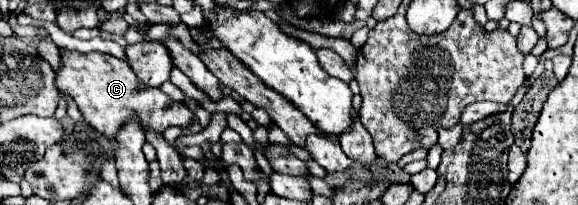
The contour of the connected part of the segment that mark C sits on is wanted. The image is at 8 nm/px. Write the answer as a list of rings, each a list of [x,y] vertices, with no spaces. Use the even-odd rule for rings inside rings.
[[[61,50],[61,66],[55,76],[55,88],[75,100],[85,120],[97,128],[97,132],[105,134],[107,138],[115,138],[121,124],[131,116],[137,114],[143,126],[153,128],[157,134],[163,134],[169,126],[187,126],[191,122],[191,110],[185,104],[177,104],[163,94],[161,88],[141,88],[137,90],[139,80],[129,68],[127,62],[113,58],[101,52],[69,52]]]

